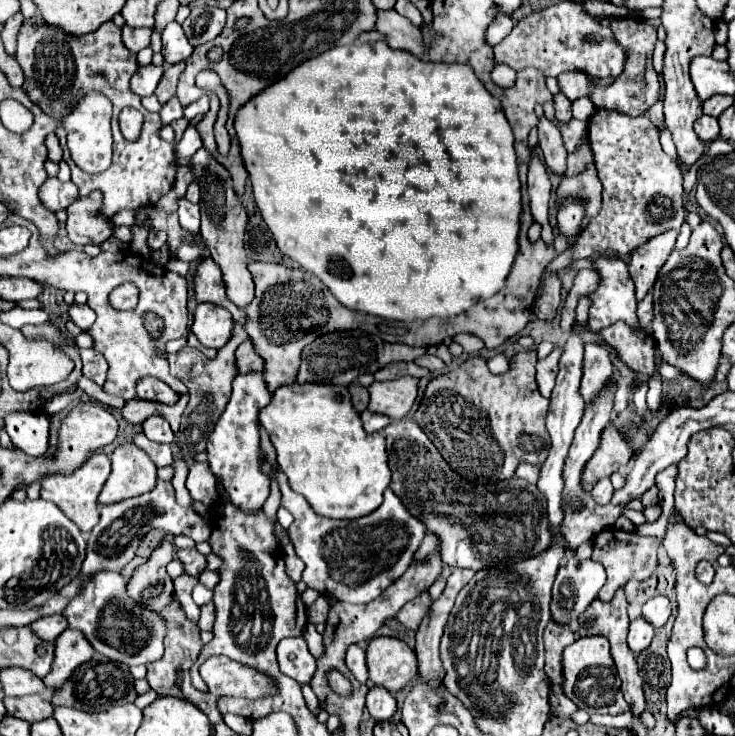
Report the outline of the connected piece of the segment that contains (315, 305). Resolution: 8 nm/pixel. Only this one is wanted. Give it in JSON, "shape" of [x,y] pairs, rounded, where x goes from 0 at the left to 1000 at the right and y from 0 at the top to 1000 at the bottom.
{"shape":[[[276,351],[263,372],[263,397],[268,410],[287,410],[309,418],[317,432],[333,440],[333,448],[352,481],[361,486],[361,519],[371,533],[377,524],[399,522],[412,473],[431,462],[434,457],[461,451],[461,448],[483,448],[497,440],[505,440],[505,429],[469,418],[450,394],[426,372],[415,367],[396,367],[382,359],[358,359],[341,356],[341,372],[347,383],[347,405],[333,421],[322,421],[317,410],[312,410],[306,399],[306,386],[301,380],[301,367],[287,351]]]}

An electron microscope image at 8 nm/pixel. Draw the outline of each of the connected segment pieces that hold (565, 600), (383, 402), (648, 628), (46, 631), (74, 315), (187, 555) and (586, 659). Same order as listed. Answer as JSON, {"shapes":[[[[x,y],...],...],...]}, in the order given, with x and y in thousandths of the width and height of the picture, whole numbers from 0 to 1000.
{"shapes":[[[[769,747],[769,761],[758,774],[752,793],[750,837],[763,848],[785,842],[785,837],[812,813],[818,796],[823,793],[823,774],[818,766],[801,761],[788,764],[782,747]]],[[[548,511],[527,519],[507,519],[502,524],[505,546],[502,557],[524,563],[535,571],[546,571],[562,552],[567,541],[567,514]]],[[[867,837],[867,840],[859,842],[859,848],[856,848],[856,880],[859,880],[864,889],[869,889],[872,883],[878,883],[878,880],[886,875],[888,861],[891,861],[888,851],[886,851],[883,845],[878,845],[875,837]]],[[[72,834],[72,837],[53,840],[50,845],[42,848],[42,853],[45,853],[45,859],[48,859],[56,870],[72,872],[72,870],[91,853],[91,845],[88,845],[86,834]]],[[[97,413],[91,427],[110,448],[118,448],[129,435],[129,424],[118,413]]],[[[268,745],[241,747],[241,758],[252,766],[252,777],[260,783],[271,783],[282,772],[282,758]]],[[[799,864],[782,870],[777,878],[766,883],[766,943],[780,951],[799,970],[845,970],[856,967],[856,957],[845,943],[845,924],[834,905],[834,894],[829,889],[829,872],[820,864]]]]}

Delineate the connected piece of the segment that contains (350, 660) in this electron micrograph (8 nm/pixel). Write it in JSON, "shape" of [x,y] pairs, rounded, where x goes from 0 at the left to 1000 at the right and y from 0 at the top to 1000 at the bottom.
{"shape":[[[480,875],[475,878],[472,883],[472,908],[478,910],[478,916],[491,927],[497,929],[502,921],[499,921],[499,902],[497,902],[497,886],[491,878]]]}

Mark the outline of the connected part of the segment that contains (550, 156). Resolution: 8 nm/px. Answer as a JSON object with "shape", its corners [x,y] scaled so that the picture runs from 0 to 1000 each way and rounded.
{"shape":[[[728,144],[731,158],[736,160],[733,166],[733,201],[739,204],[739,215],[741,215],[741,226],[755,234],[755,236],[766,236],[771,231],[769,215],[771,215],[771,204],[763,193],[763,182],[761,177],[739,158],[736,144]]]}

